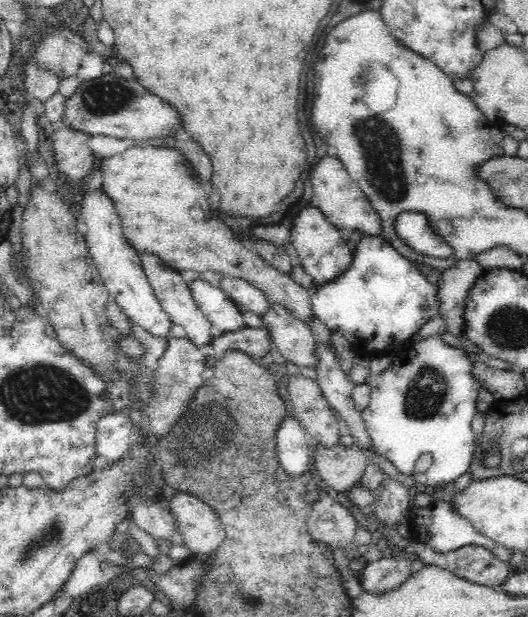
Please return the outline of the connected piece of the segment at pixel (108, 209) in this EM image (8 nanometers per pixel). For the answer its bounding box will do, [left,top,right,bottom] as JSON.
[78,189,173,339]

